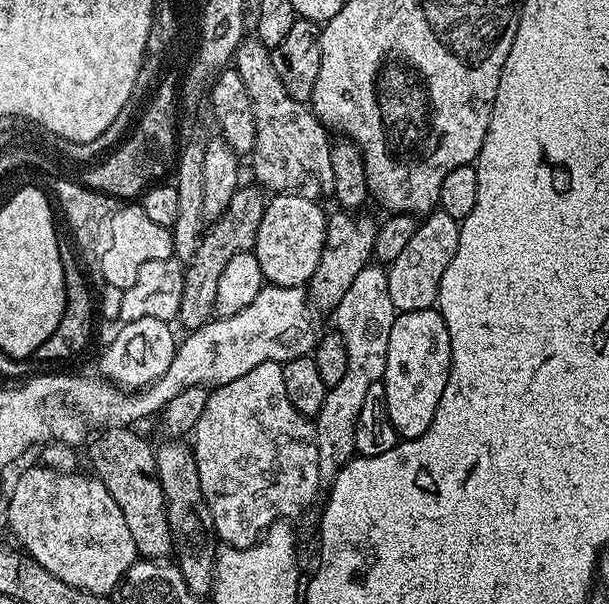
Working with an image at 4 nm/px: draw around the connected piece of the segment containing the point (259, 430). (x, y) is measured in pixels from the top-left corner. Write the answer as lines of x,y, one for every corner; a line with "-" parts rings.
279,362
258,364
258,368
250,368
246,376
215,387
209,393
206,412
202,412
202,420
196,425
195,438
198,478
213,517
215,535
225,546
252,546
275,522
296,520
315,500
322,485
315,421
290,404
284,367

